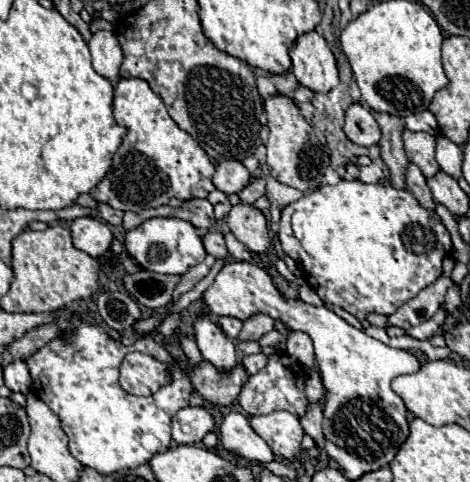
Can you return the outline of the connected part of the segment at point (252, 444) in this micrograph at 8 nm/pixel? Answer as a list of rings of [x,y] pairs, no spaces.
[[[230,411],[224,417],[220,425],[220,435],[220,441],[228,451],[248,461],[274,461],[272,449],[262,437],[256,435],[256,431],[250,427],[248,417],[238,411]]]

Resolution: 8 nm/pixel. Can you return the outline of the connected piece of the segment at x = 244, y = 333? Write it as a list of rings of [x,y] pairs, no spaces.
[[[256,313],[252,315],[250,319],[244,321],[244,329],[240,331],[238,339],[252,339],[252,341],[258,341],[264,333],[272,331],[274,329],[274,319],[266,313]]]

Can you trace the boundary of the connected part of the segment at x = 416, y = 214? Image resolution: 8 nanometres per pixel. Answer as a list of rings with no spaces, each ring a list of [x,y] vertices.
[[[346,179],[304,193],[302,199],[284,207],[278,239],[284,253],[302,267],[306,281],[316,289],[320,299],[342,307],[358,319],[364,319],[372,311],[390,315],[402,303],[416,297],[442,275],[442,259],[452,249],[450,233],[440,217],[424,209],[412,193],[394,189],[392,185],[366,185]]]

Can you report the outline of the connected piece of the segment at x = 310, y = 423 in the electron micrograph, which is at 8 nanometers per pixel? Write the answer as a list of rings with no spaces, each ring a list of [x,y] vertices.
[[[312,403],[306,409],[306,415],[300,419],[304,433],[310,435],[316,443],[324,443],[324,435],[322,435],[322,405],[320,403]]]

